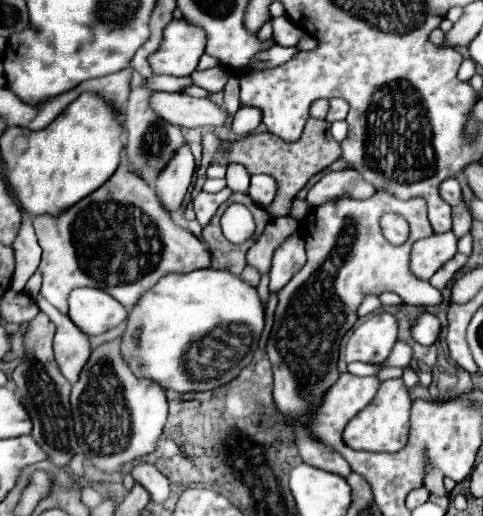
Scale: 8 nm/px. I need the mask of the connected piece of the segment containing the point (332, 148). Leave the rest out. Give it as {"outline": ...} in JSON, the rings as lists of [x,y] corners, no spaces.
{"outline":[[[309,117],[303,135],[299,141],[295,143],[287,143],[283,139],[279,139],[277,135],[265,131],[265,133],[253,133],[245,139],[237,139],[231,143],[225,159],[227,163],[241,163],[249,175],[255,173],[267,173],[277,181],[277,195],[273,199],[273,203],[269,205],[269,213],[273,217],[281,217],[281,215],[289,215],[289,201],[295,199],[295,195],[305,187],[305,183],[319,171],[327,169],[333,161],[337,161],[341,157],[341,145],[331,137],[329,131],[329,123],[327,121],[319,121]]]}

